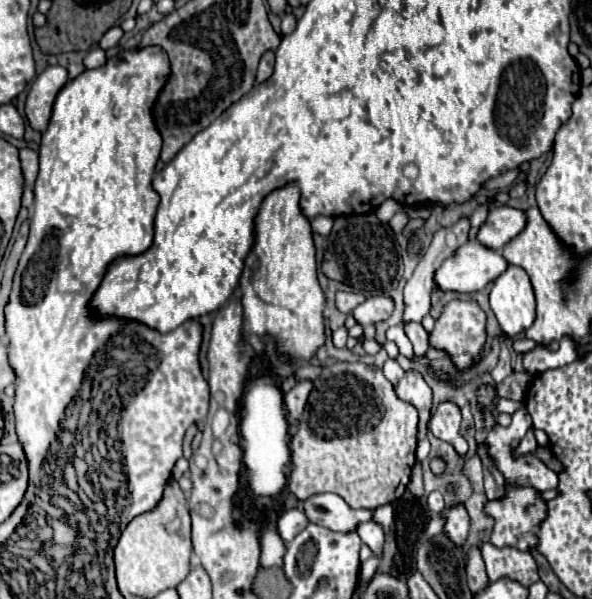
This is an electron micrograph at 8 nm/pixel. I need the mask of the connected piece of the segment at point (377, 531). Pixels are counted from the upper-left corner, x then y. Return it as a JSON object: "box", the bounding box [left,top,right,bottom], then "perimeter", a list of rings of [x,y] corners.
{"box":[359,522,385,558],"perimeter":[[[369,522],[369,524],[361,524],[359,528],[359,538],[363,544],[367,544],[373,552],[373,556],[381,558],[383,556],[383,542],[385,542],[385,528],[379,522]]]}

